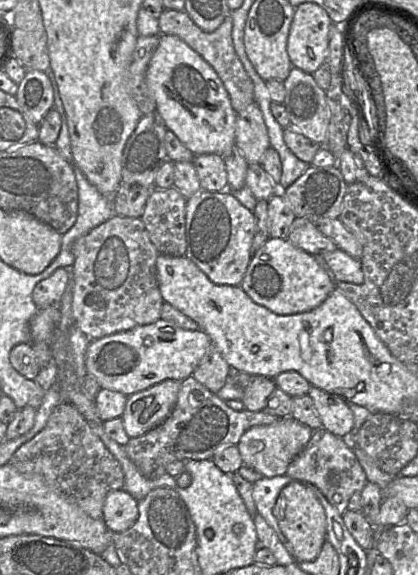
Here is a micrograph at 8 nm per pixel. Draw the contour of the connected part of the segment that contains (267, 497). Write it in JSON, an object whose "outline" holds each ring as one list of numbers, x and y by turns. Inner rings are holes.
{"outline":[[286,474,275,477,262,477,253,483,252,496,257,513,260,514,268,525,276,532,279,540,287,551,293,555,293,549,285,535,281,532,273,508,281,490,292,481]]}

